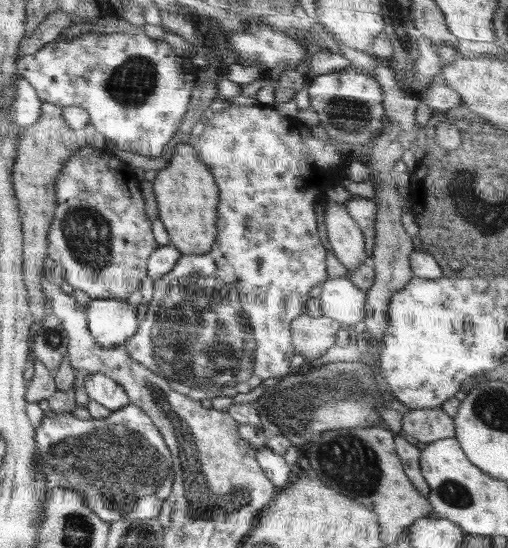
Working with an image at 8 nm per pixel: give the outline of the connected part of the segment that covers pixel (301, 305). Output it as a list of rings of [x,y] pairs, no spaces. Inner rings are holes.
[[[229,105],[226,109],[223,109],[223,111],[215,112],[215,115],[211,118],[208,118],[205,120],[206,127],[204,128],[204,132],[198,137],[194,138],[191,141],[191,145],[196,150],[196,153],[198,154],[198,157],[210,168],[209,172],[211,172],[211,175],[213,176],[215,183],[218,186],[219,191],[219,202],[217,207],[217,236],[215,239],[215,242],[213,243],[213,246],[211,247],[211,250],[209,252],[198,254],[198,255],[182,255],[179,257],[179,260],[177,261],[177,264],[173,266],[173,268],[165,275],[161,276],[161,278],[158,278],[154,281],[154,293],[153,298],[150,300],[149,307],[147,308],[147,311],[145,312],[144,319],[140,322],[139,328],[137,329],[137,332],[135,335],[133,335],[127,342],[125,342],[123,345],[125,346],[126,350],[129,353],[129,356],[136,360],[137,362],[140,362],[143,364],[143,367],[149,368],[151,372],[157,374],[157,376],[161,376],[162,378],[165,378],[167,380],[167,383],[169,384],[170,388],[179,392],[179,394],[183,394],[191,400],[195,401],[203,401],[204,399],[210,399],[212,401],[212,408],[215,408],[215,410],[219,410],[220,412],[228,412],[229,408],[233,405],[233,397],[237,396],[239,393],[249,393],[255,388],[257,388],[261,383],[269,378],[285,378],[287,377],[290,372],[290,360],[293,358],[295,352],[294,348],[291,342],[291,331],[290,331],[290,324],[292,320],[295,320],[298,316],[301,316],[302,314],[306,314],[306,306],[305,303],[307,302],[307,299],[309,298],[309,292],[311,288],[314,286],[320,285],[327,277],[327,271],[326,271],[326,249],[321,245],[321,241],[319,241],[319,235],[317,232],[317,219],[315,219],[315,204],[318,202],[324,202],[325,192],[327,189],[331,188],[331,186],[335,184],[339,184],[341,180],[346,178],[348,176],[348,170],[347,166],[351,163],[353,158],[351,156],[348,156],[348,150],[355,148],[355,145],[353,144],[347,144],[346,142],[338,142],[338,140],[334,140],[334,138],[330,138],[328,136],[328,139],[331,140],[331,143],[325,142],[322,138],[319,138],[313,131],[312,127],[305,126],[304,124],[300,124],[297,122],[295,118],[291,119],[285,119],[279,113],[276,113],[273,110],[273,107],[270,105],[268,106],[260,106],[254,105],[253,107],[240,107],[239,105]]]

